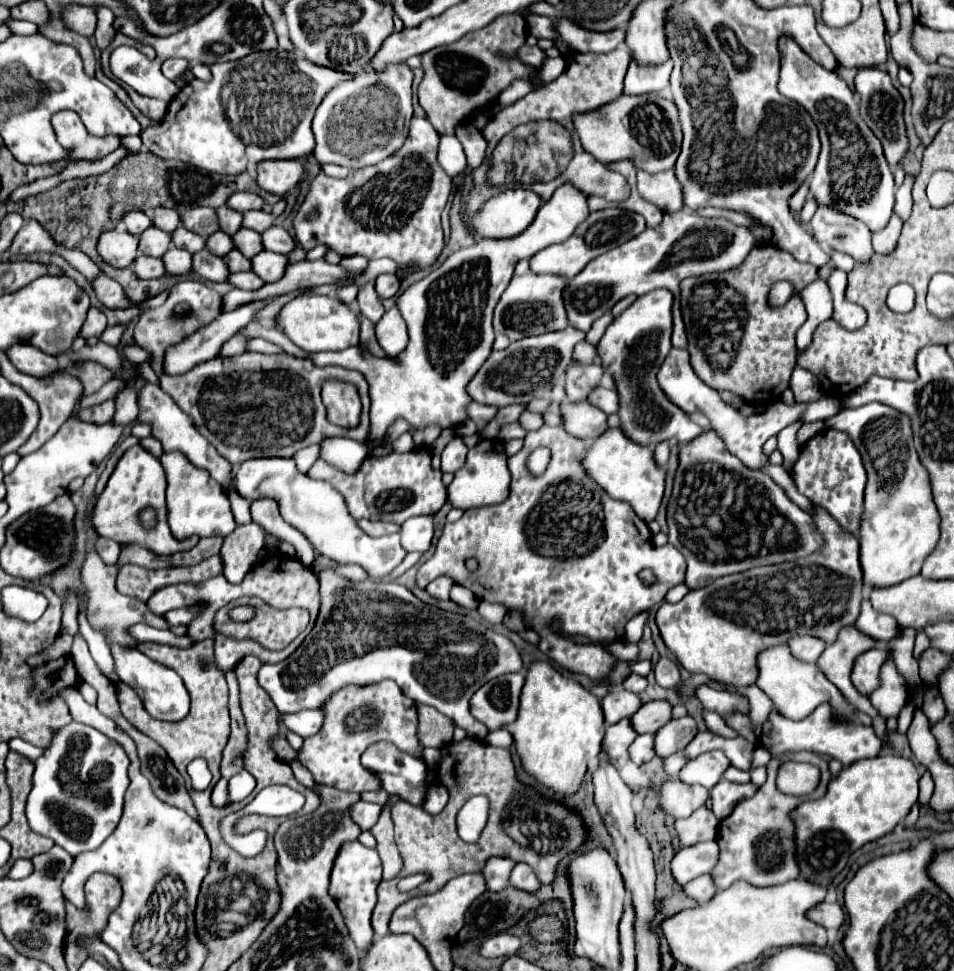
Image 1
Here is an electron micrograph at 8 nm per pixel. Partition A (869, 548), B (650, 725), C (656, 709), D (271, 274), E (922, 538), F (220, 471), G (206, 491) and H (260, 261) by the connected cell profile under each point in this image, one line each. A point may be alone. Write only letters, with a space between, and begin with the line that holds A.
A E
B C
D H
F
G

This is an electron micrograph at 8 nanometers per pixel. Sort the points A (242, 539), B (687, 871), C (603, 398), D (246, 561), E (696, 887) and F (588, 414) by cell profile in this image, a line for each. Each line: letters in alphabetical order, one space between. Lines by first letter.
A D
B
C
E
F

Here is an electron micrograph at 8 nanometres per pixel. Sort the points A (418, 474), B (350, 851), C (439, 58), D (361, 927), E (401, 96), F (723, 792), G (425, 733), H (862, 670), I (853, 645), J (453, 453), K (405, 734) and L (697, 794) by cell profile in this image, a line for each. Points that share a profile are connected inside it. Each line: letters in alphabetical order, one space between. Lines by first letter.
A
B D
C
E
F
G
H
I
J
K
L

